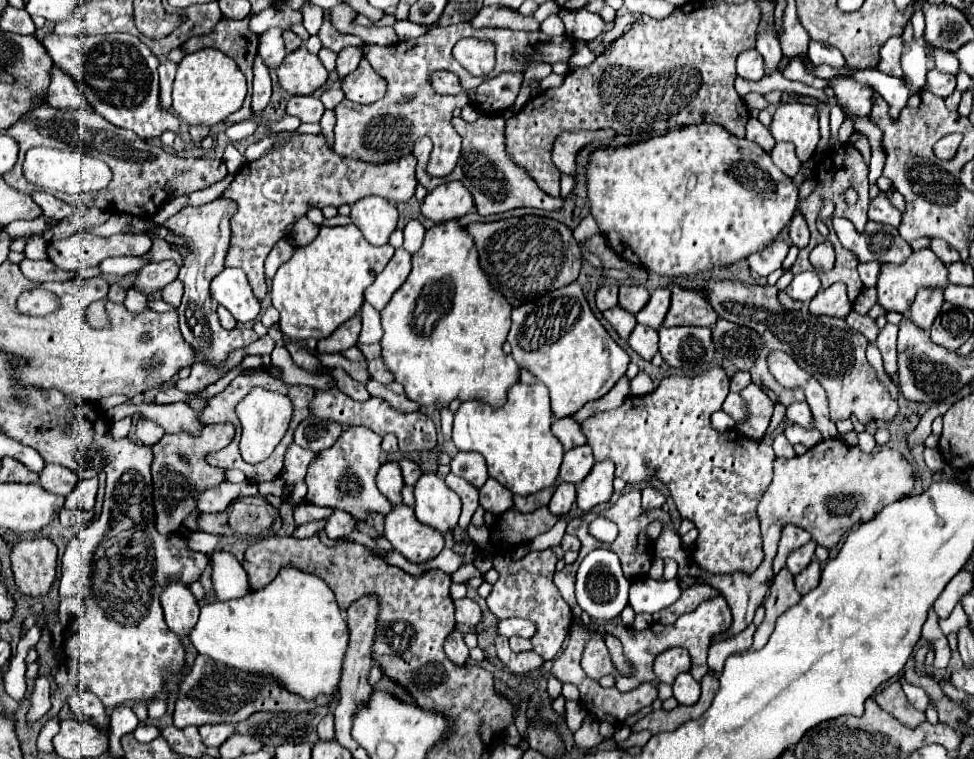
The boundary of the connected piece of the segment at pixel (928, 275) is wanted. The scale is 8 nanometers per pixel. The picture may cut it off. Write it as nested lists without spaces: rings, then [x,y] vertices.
[[[920,249],[920,251],[914,251],[900,265],[886,263],[880,267],[880,275],[878,275],[878,283],[876,283],[878,305],[882,305],[886,311],[906,313],[920,287],[944,287],[946,283],[948,283],[946,281],[946,265],[930,249]]]

